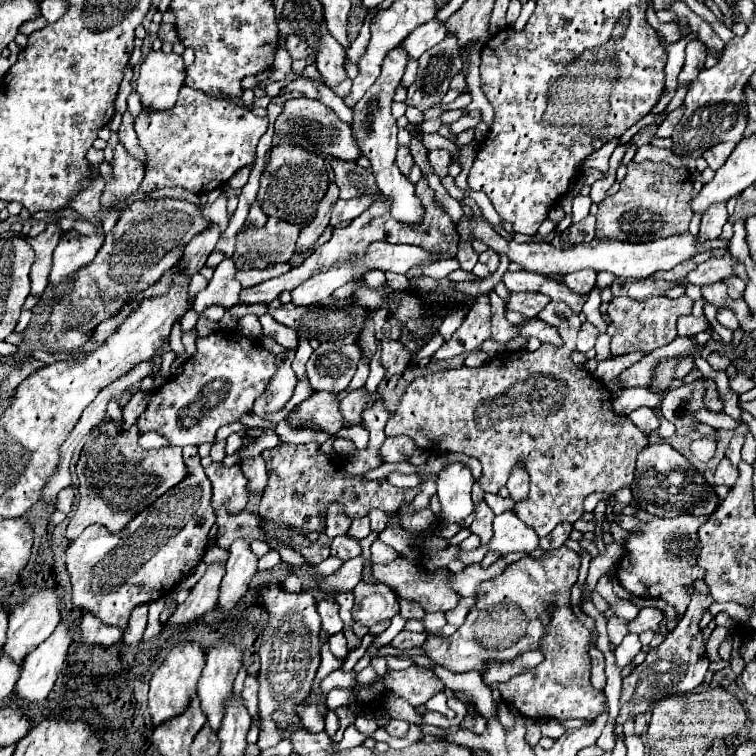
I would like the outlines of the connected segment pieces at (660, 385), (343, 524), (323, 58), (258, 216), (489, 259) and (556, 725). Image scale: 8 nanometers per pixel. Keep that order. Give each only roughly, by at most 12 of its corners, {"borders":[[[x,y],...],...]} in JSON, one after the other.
{"borders":[[[662,359],[654,367],[648,389],[658,393],[674,381],[678,359]],[[330,505],[330,515],[326,517],[326,531],[332,539],[346,535],[352,521]],[[320,29],[318,71],[328,87],[340,85],[344,71],[344,47]],[[254,203],[250,207],[246,225],[264,225],[266,215],[260,205]],[[484,251],[480,263],[484,263],[490,273],[498,269],[500,257],[494,251]],[[557,719],[541,726],[543,737],[560,738],[566,729]]]}

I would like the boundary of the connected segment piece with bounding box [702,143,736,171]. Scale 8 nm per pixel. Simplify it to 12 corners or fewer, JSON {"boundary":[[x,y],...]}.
{"boundary":[[720,143],[702,157],[716,171],[730,157],[734,143]]}

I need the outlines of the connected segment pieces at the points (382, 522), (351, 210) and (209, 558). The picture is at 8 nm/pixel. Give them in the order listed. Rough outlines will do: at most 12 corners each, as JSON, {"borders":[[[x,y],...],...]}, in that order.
{"borders":[[[380,509],[370,511],[372,531],[384,531],[388,515]],[[370,195],[338,199],[330,225],[356,219],[372,203]],[[212,545],[204,555],[204,563],[226,563],[228,551]]]}

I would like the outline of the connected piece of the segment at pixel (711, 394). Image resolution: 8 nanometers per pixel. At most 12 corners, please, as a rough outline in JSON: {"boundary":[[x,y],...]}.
{"boundary":[[716,383],[706,389],[706,405],[710,411],[722,411]]}

